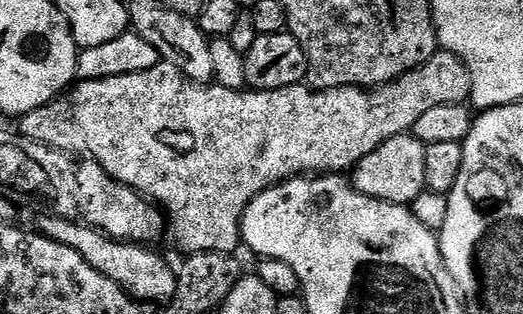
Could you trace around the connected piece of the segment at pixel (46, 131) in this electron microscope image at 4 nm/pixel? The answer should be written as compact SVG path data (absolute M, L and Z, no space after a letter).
M441 50L427 64L422 64L419 68L406 72L402 77L392 81L390 84L384 84L369 90L357 86L315 90L305 83L300 83L280 90L268 90L267 92L253 90L237 92L236 90L228 90L217 86L193 84L183 72L176 70L176 66L159 62L156 66L152 66L152 70L113 76L103 80L84 80L75 83L65 95L60 95L52 102L24 114L17 121L16 128L21 135L27 136L32 142L40 142L50 148L58 148L61 152L71 153L78 158L86 157L95 160L116 182L120 182L124 186L128 186L132 191L145 196L147 200L161 208L168 217L169 235L174 235L174 240L183 248L183 253L224 252L234 254L237 253L237 248L240 248L242 244L242 219L244 214L248 210L250 203L264 190L274 188L278 184L284 184L288 180L305 177L307 174L349 173L363 158L368 154L372 154L372 150L376 150L376 146L388 142L388 138L407 135L414 129L417 120L427 110L433 110L436 106L466 104L469 99L470 75L464 66L464 62L460 62L460 58L456 58L451 52Z

